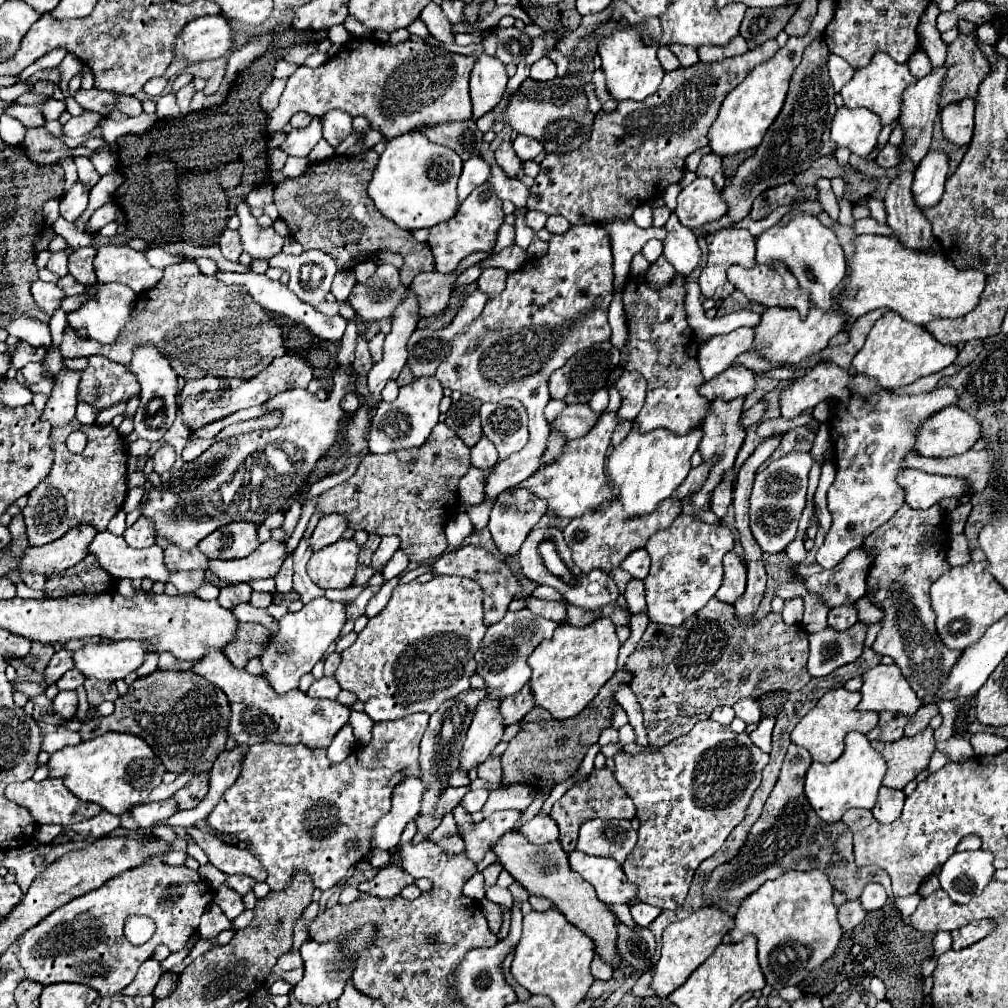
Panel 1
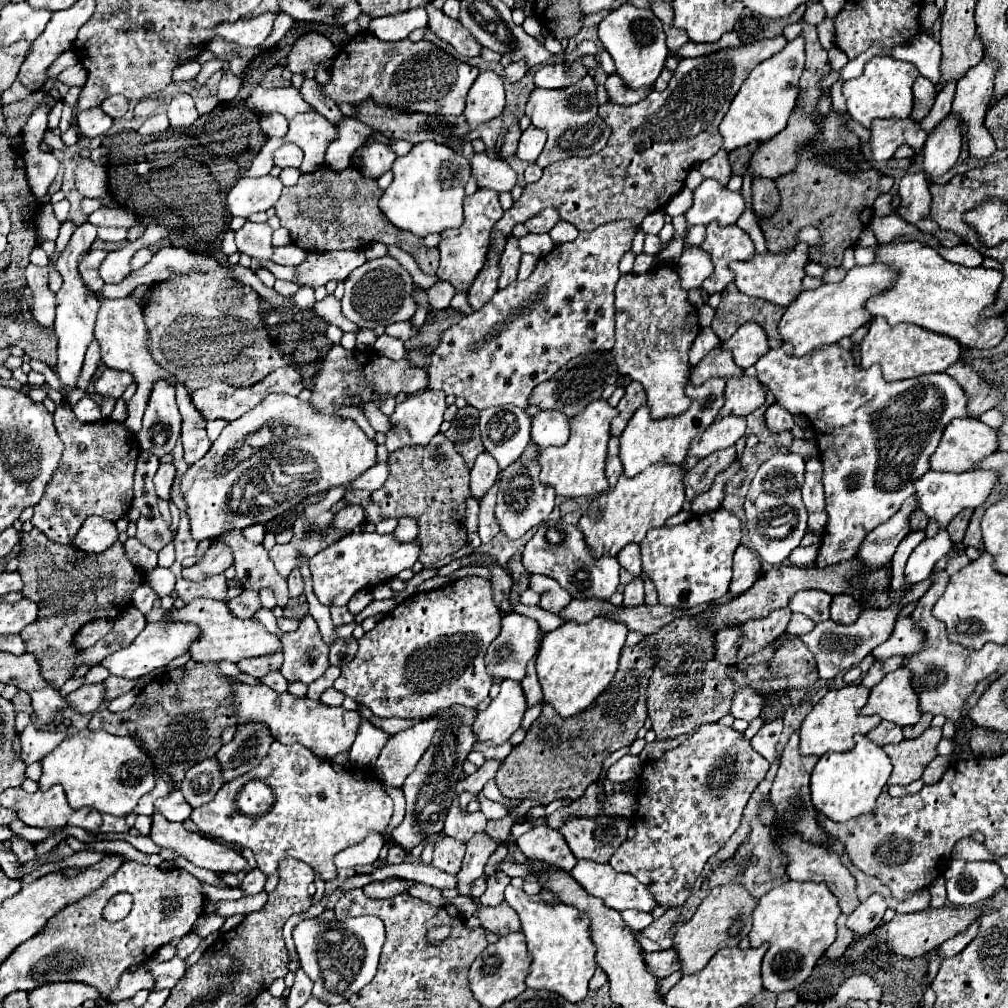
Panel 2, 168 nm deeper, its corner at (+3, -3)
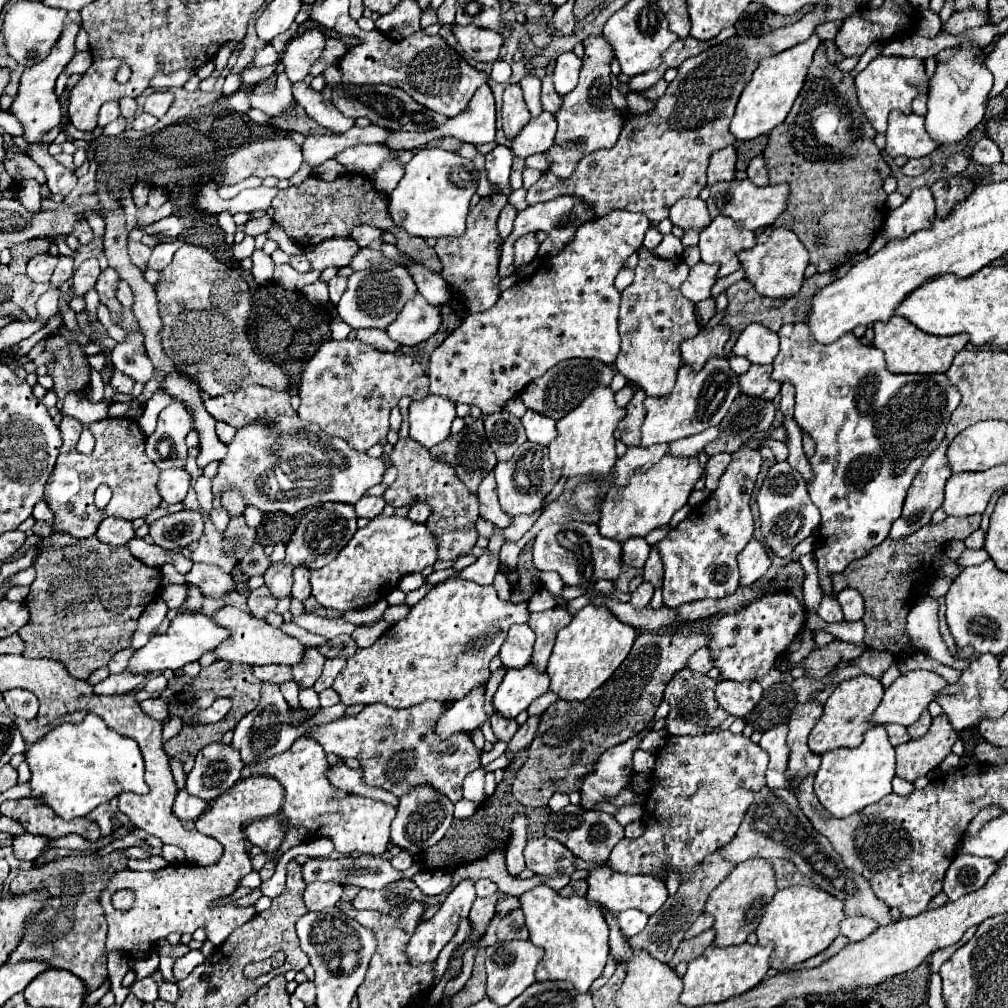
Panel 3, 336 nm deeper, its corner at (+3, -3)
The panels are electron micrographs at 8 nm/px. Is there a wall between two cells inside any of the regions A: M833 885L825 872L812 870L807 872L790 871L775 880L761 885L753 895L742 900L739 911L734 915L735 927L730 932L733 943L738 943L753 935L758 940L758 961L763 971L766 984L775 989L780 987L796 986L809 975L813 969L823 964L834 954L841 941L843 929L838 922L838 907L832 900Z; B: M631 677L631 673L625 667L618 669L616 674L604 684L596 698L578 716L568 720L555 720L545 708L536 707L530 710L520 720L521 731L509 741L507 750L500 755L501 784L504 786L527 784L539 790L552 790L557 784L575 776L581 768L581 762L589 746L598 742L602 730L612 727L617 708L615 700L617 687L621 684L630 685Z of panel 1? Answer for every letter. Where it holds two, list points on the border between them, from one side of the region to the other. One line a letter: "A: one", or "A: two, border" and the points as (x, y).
A: one
B: one

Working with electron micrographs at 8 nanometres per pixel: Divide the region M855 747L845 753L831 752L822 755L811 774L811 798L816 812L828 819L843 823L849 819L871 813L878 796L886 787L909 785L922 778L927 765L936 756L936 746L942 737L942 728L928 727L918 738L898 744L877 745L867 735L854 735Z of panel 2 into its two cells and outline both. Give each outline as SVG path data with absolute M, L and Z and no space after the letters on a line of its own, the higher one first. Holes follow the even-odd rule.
M930 726L918 738L883 745L893 766L887 787L909 785L921 779L924 769L937 756L936 746L942 739L942 728Z
M856 734L853 738L854 748L845 753L831 752L822 755L811 774L811 798L816 812L823 813L836 823L871 813L892 773L892 762L881 745L874 743L867 735Z

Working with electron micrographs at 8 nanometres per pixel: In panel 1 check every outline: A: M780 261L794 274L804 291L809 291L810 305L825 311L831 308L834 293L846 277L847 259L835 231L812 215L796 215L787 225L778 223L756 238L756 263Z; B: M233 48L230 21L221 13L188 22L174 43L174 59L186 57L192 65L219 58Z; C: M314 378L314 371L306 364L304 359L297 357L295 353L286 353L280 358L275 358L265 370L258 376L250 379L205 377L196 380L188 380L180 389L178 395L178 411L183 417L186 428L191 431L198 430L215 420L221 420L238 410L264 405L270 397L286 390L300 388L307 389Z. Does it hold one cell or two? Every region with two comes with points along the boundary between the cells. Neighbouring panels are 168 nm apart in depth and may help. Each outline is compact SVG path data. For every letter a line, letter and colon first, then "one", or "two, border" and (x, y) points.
A: one
B: one
C: one

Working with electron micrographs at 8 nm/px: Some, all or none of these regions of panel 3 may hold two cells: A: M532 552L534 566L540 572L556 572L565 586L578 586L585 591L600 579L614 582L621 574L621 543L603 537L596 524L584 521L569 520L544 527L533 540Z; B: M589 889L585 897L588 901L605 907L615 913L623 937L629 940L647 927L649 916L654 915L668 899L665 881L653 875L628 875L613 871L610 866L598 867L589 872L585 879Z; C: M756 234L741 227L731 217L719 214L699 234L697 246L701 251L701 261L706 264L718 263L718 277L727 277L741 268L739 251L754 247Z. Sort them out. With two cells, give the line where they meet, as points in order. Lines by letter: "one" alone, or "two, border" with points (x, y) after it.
A: one
B: two, border (615, 914), (626, 908), (635, 908), (648, 916)
C: one

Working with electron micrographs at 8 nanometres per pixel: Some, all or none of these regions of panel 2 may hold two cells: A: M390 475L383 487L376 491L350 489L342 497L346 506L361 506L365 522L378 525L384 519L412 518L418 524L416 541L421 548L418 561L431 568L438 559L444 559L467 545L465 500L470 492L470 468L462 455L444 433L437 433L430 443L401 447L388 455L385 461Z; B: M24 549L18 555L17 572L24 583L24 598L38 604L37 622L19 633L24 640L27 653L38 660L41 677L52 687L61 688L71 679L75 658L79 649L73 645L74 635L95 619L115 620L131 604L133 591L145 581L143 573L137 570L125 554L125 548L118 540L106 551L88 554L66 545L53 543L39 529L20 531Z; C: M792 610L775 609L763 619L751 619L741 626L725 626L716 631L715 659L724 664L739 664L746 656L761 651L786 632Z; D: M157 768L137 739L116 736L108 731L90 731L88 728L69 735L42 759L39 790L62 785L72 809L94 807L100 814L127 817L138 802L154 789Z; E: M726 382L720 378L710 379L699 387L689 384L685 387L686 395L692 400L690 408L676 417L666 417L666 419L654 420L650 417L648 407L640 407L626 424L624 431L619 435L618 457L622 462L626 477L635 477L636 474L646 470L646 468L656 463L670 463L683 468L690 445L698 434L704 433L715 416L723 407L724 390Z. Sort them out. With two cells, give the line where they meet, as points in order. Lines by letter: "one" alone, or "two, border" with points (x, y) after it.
A: one
B: one
C: two, border (741, 626), (741, 634), (737, 643), (738, 648), (735, 651), (733, 663)
D: one
E: one

